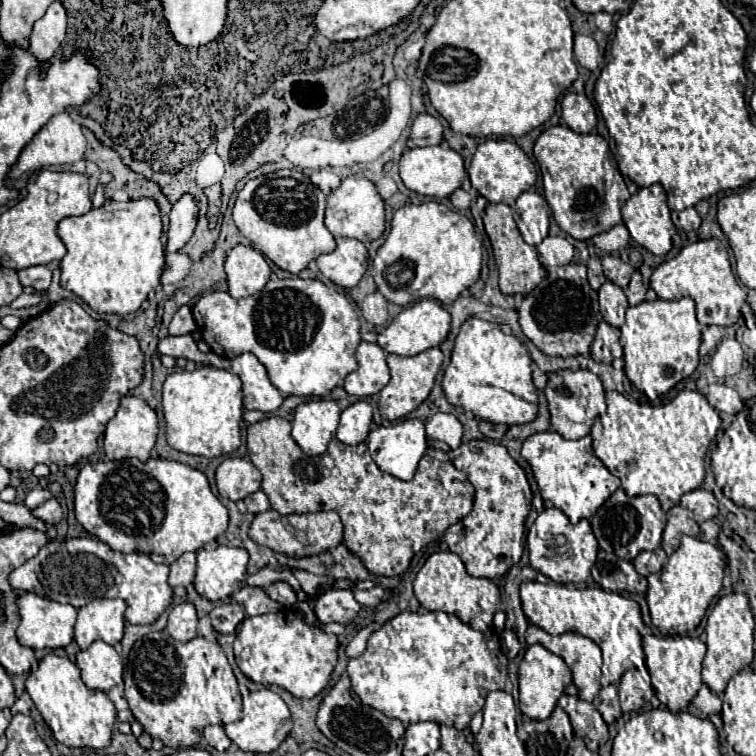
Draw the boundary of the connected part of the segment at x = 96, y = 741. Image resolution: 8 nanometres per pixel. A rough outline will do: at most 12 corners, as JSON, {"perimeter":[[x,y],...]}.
{"perimeter":[[47,654],[25,688],[57,742],[105,748],[115,706]]}

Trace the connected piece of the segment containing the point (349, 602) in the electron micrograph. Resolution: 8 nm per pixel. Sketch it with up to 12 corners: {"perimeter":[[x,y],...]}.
{"perimeter":[[351,590],[313,604],[321,624],[349,624],[361,610]]}

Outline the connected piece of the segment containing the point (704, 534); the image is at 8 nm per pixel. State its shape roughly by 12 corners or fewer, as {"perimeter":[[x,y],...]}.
{"perimeter":[[717,520],[701,524],[699,538],[717,544],[719,524]]}

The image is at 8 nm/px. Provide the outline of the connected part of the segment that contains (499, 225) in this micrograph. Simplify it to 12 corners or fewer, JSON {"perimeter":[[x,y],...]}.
{"perimeter":[[507,204],[483,224],[503,294],[527,294],[545,270]]}

